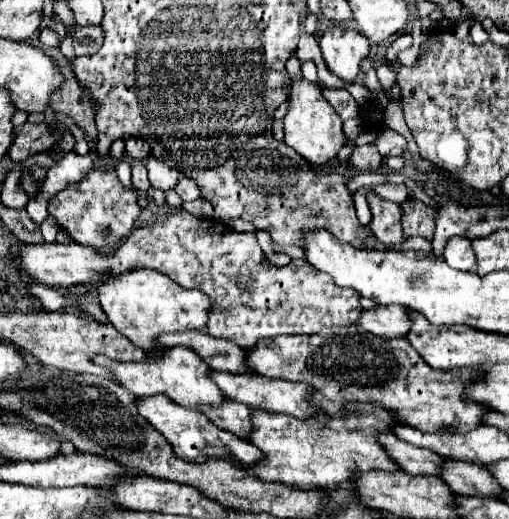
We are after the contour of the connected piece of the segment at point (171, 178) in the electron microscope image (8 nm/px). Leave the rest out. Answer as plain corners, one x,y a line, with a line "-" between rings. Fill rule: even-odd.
150,158
148,160
148,178
150,178
152,188
168,192
168,190
176,188
180,174
178,174
178,170
172,170
164,162
160,162
156,158

